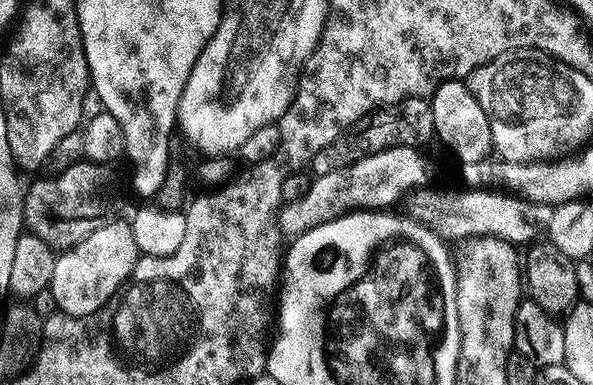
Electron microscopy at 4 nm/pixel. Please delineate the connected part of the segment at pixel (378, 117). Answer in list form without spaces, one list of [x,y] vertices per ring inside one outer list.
[[[411,96],[405,100],[399,100],[397,104],[386,104],[374,112],[369,112],[358,123],[353,124],[347,132],[343,132],[333,144],[326,146],[326,150],[318,150],[318,154],[314,154],[310,168],[316,176],[330,174],[332,170],[342,170],[382,150],[390,150],[398,146],[423,149],[424,144],[433,143],[435,135],[431,103],[425,97]]]

